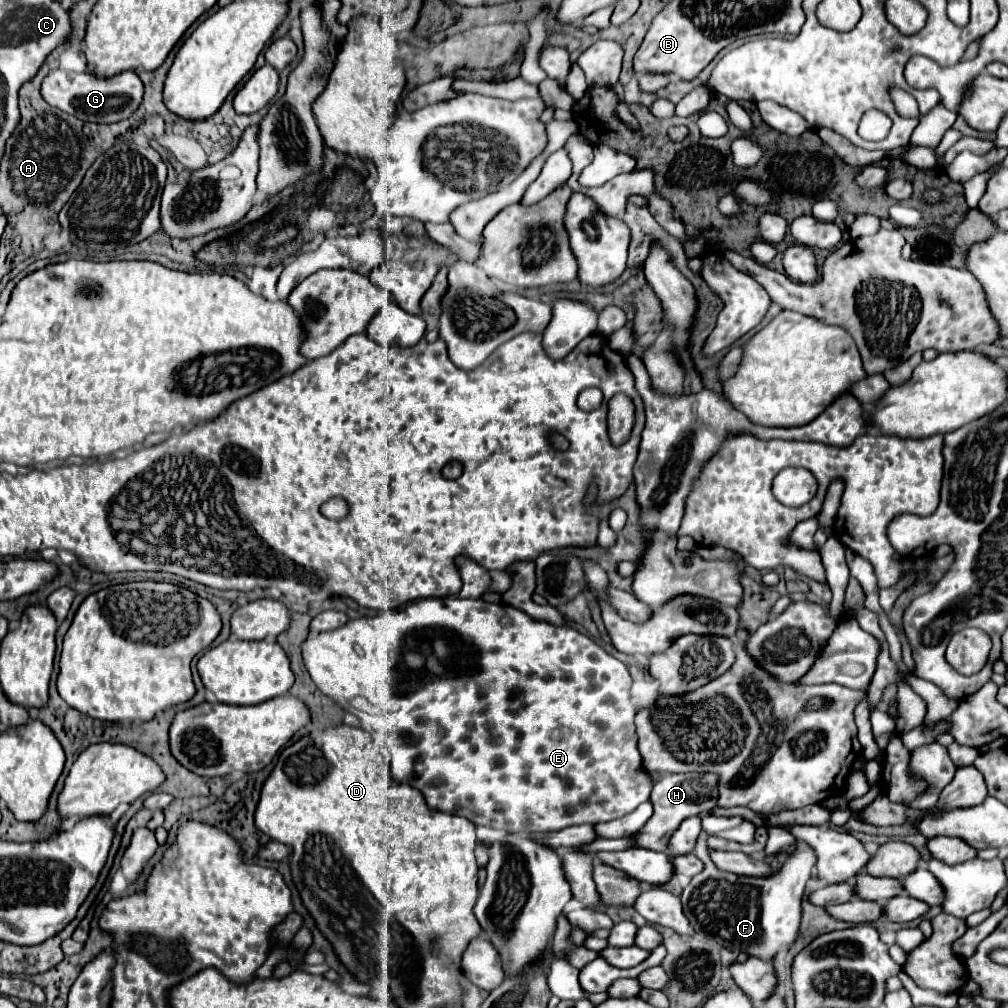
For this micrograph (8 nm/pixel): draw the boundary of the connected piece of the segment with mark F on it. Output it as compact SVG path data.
M795 843L787 850L787 861L775 869L769 877L741 877L733 873L725 873L713 867L707 855L699 853L699 859L705 863L703 871L691 879L691 883L681 893L683 913L691 921L693 929L697 933L707 933L713 937L715 943L719 943L725 949L731 949L735 953L745 951L747 955L771 959L781 947L791 947L797 931L799 931L799 919L801 919L801 899L803 899L803 887L811 877L811 869L815 865L815 851L809 845Z

